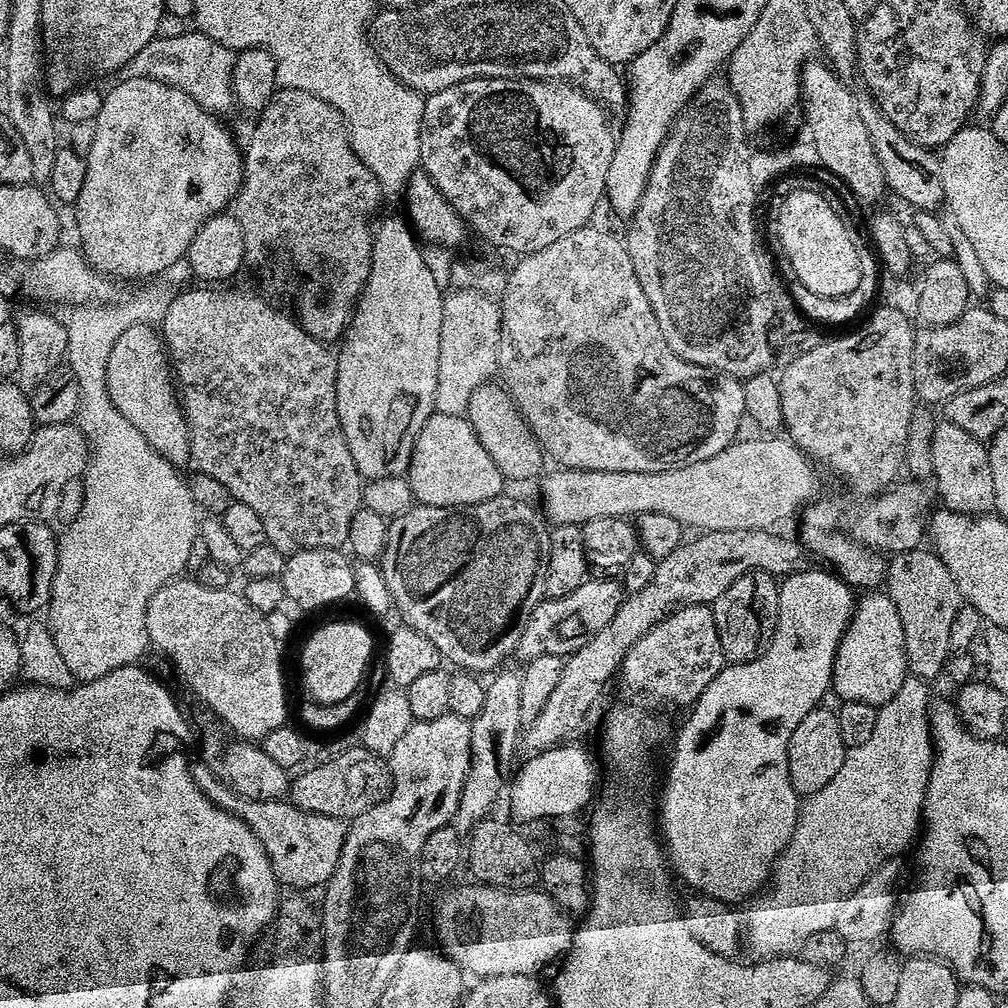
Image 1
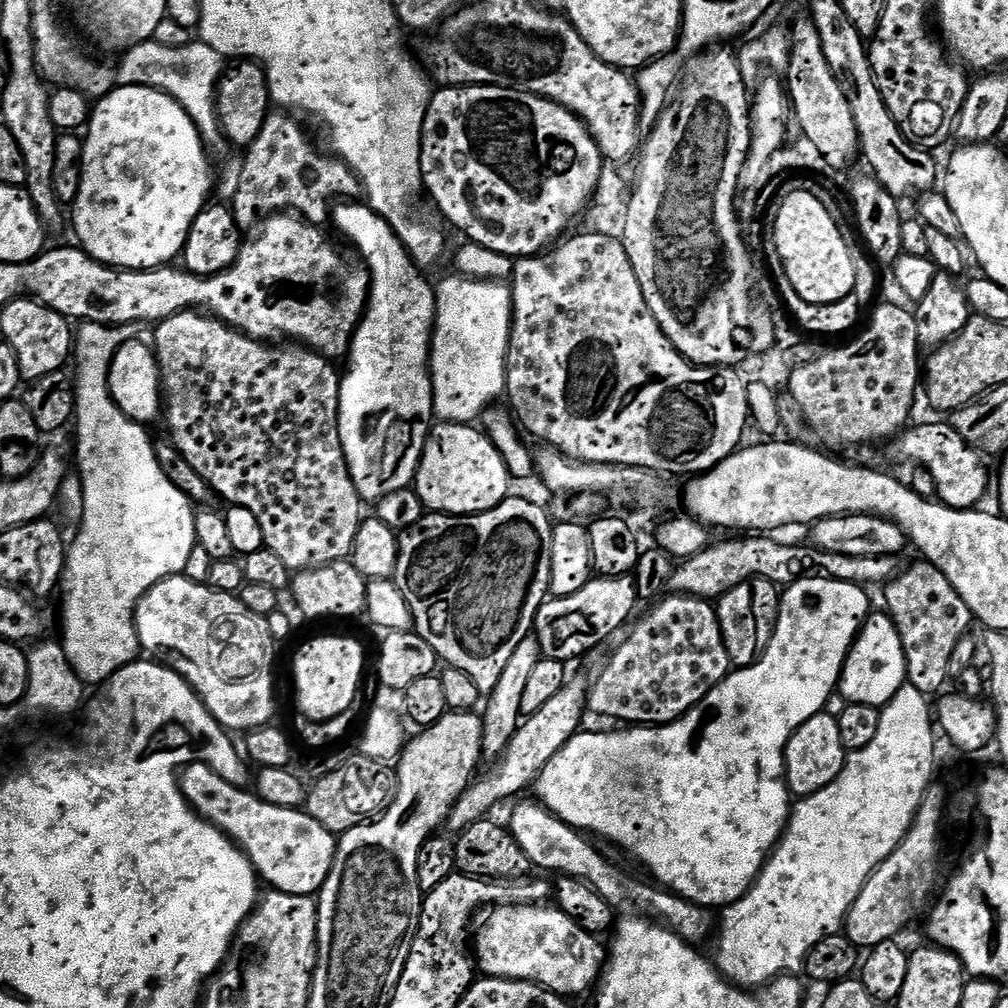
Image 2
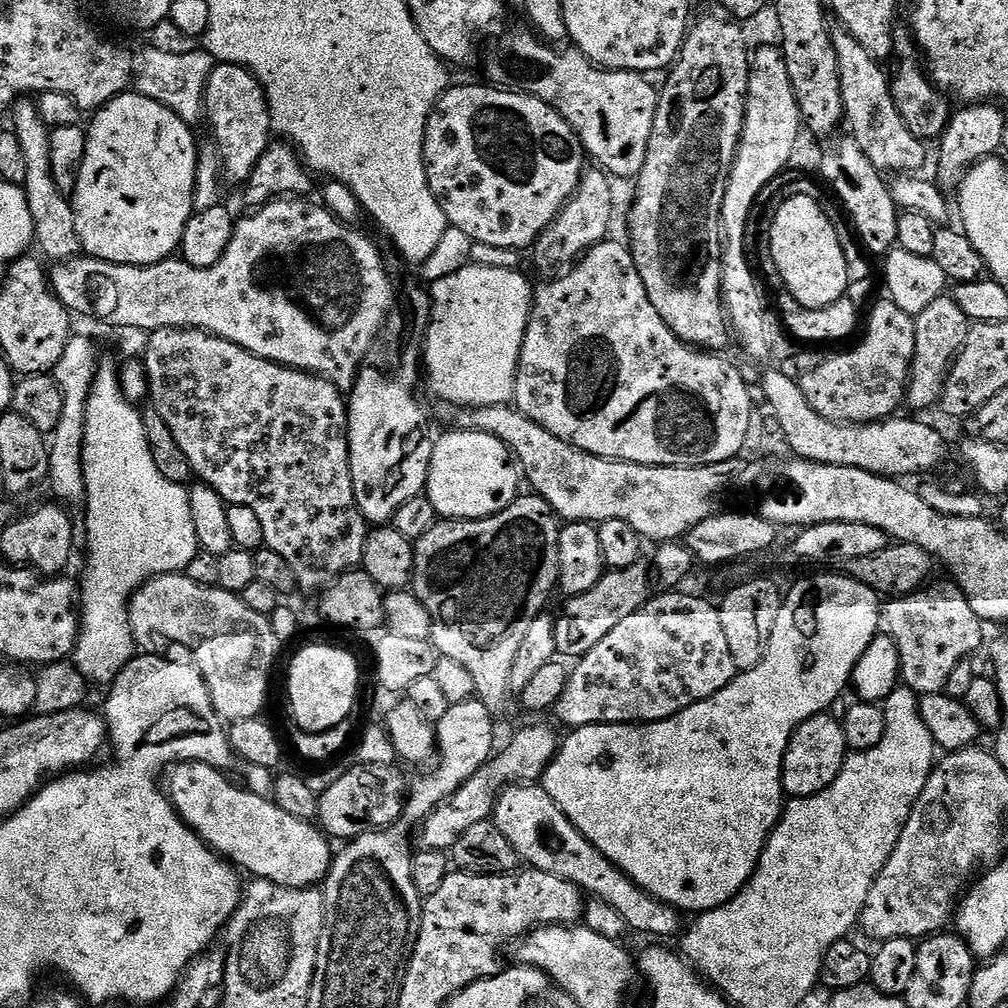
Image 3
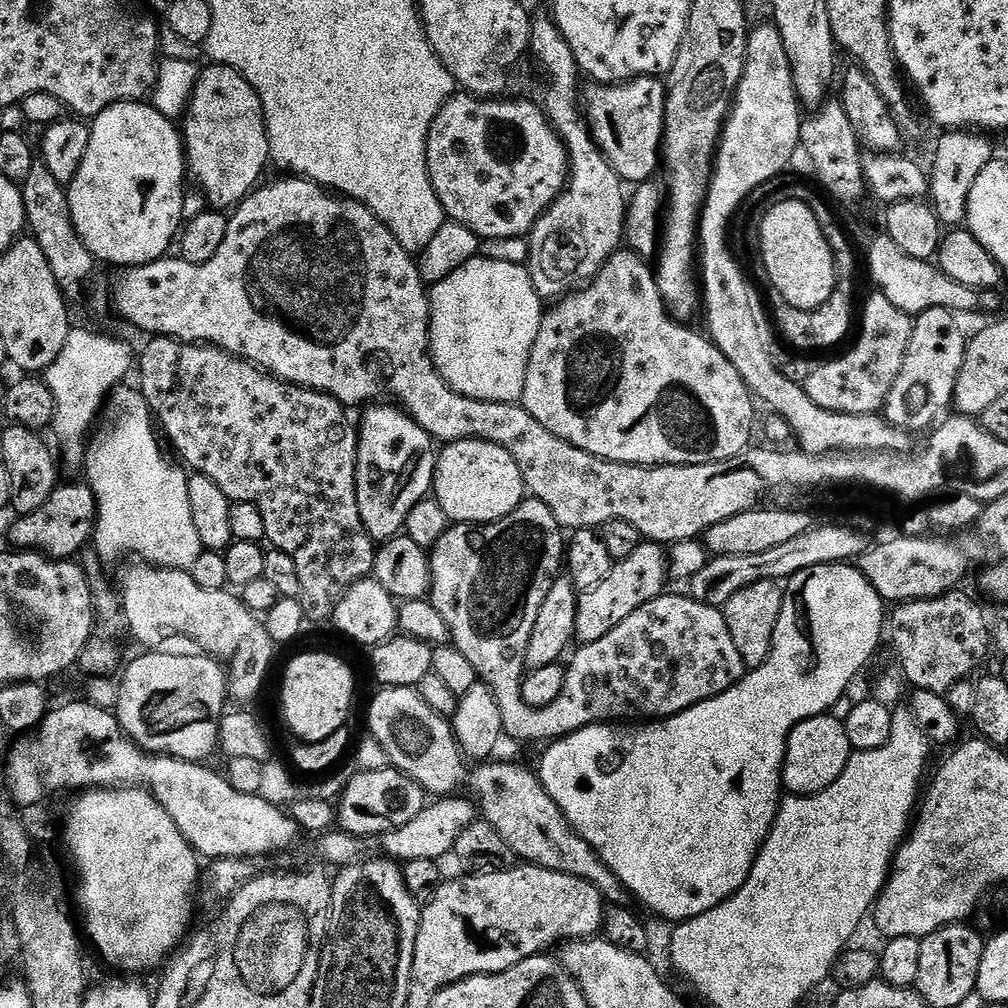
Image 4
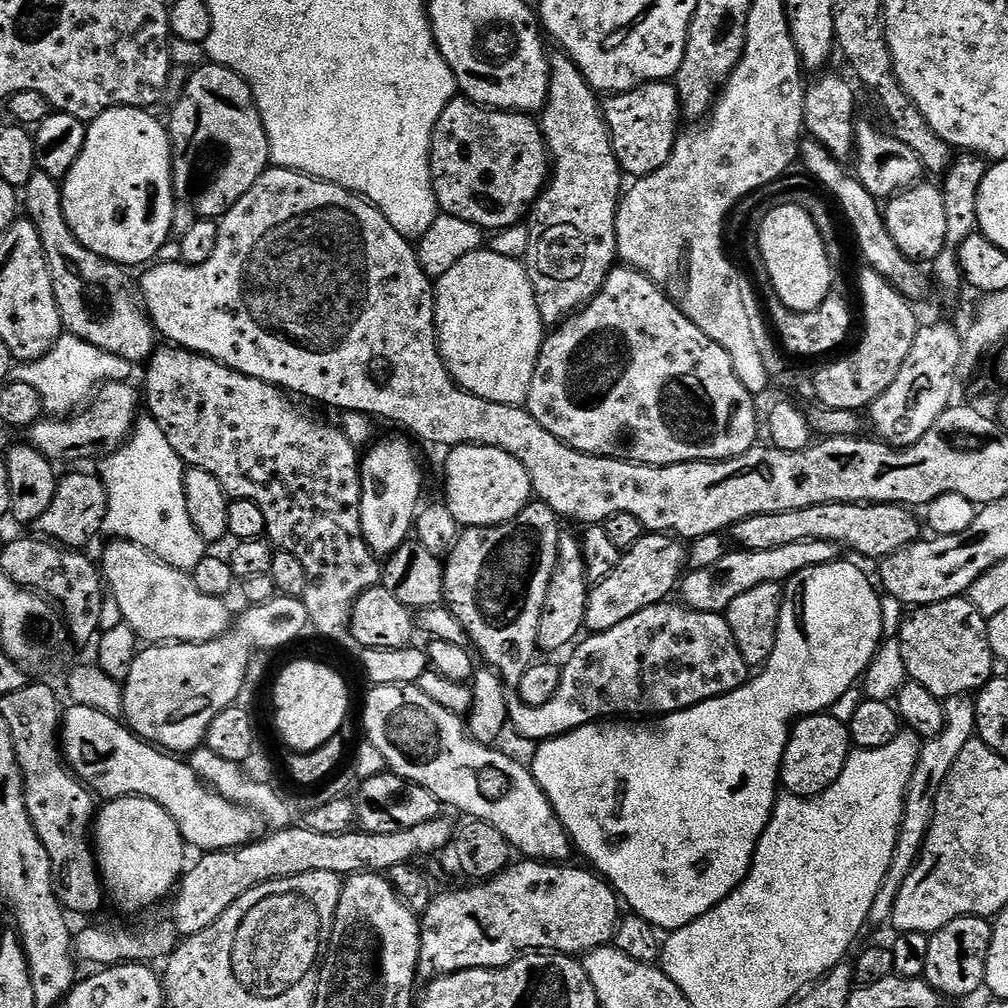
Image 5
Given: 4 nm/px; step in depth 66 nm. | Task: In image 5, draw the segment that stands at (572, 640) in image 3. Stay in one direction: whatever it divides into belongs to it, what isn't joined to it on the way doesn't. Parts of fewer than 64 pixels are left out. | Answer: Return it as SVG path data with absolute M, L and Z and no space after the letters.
M644 534L620 559L624 564L619 561L605 580L591 585L584 619L584 627L589 633L614 630L618 622L626 622L626 618L638 614L638 610L665 603L671 597L668 595L675 593L681 583L686 566L686 548L671 534Z

